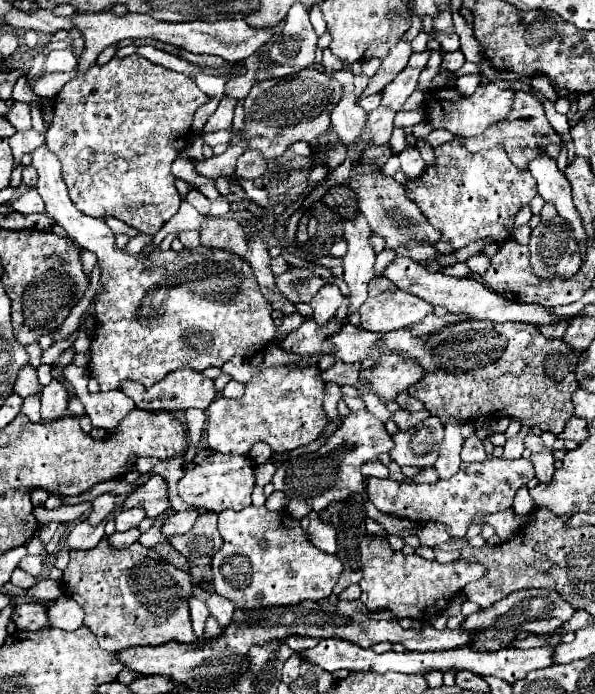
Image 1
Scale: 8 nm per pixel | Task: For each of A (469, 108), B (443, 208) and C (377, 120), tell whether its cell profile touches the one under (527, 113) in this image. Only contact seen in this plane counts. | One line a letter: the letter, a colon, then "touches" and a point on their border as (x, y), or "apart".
A: touches (495, 121)
B: touches (492, 146)
C: apart

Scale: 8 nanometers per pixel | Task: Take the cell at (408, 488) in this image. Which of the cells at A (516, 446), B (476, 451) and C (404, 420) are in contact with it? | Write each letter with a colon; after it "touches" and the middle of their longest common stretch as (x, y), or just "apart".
A: touches (511, 458)
B: touches (475, 461)
C: apart

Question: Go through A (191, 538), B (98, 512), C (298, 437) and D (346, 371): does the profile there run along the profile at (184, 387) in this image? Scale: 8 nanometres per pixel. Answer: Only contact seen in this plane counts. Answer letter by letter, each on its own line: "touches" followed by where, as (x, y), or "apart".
A: apart
B: apart
C: touches (210, 402)
D: apart

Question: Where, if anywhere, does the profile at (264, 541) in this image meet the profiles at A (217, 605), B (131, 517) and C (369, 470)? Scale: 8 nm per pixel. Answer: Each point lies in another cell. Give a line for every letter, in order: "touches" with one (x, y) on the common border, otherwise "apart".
A: touches (224, 597)
B: apart
C: apart

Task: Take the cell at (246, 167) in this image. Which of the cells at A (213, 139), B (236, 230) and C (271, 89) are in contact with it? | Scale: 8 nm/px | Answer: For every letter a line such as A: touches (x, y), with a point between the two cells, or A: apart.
A: apart
B: apart
C: touches (260, 152)

